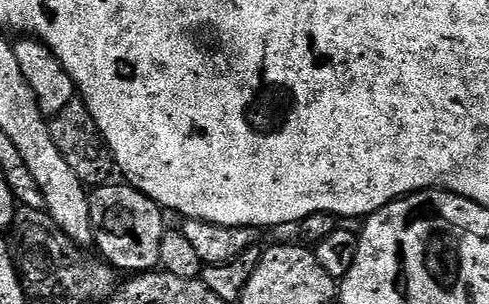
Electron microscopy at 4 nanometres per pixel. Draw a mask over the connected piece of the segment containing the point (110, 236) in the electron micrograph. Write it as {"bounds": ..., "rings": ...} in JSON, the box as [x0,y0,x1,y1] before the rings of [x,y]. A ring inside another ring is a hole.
{"bounds":[90,184,165,271],"rings":[[[104,184],[90,191],[94,245],[99,246],[98,253],[114,266],[116,271],[154,271],[159,266],[161,256],[161,240],[165,229],[164,211],[154,200],[145,197],[141,191],[126,184],[115,185]]]}

